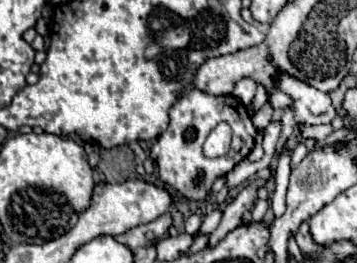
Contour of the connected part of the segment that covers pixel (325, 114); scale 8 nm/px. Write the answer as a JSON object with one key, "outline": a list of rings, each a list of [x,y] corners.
{"outline":[[[278,73],[276,85],[280,91],[284,91],[286,95],[292,97],[292,101],[294,101],[292,111],[294,111],[294,119],[298,125],[330,123],[336,117],[336,111],[330,103],[328,93],[314,89],[312,85],[300,81],[298,77],[294,77],[290,73]]]}

